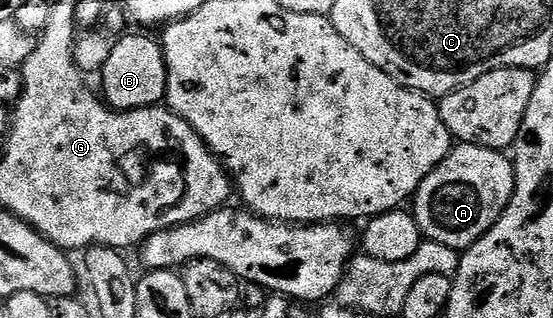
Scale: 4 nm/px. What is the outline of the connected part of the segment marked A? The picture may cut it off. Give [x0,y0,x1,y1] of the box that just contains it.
[413,145,515,251]

